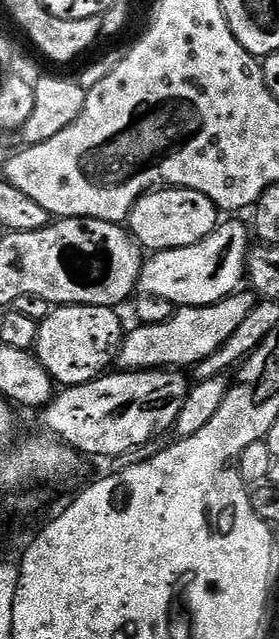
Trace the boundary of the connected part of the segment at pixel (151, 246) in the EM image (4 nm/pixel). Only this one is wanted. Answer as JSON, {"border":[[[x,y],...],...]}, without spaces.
{"border":[[[171,186],[151,190],[130,210],[128,229],[134,241],[150,252],[175,250],[188,244],[203,242],[220,225],[220,211],[204,192]]]}

